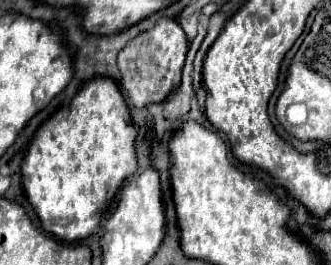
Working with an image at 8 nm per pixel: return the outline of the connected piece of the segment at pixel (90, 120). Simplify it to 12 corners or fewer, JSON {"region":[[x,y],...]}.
{"region":[[111,77],[87,81],[21,163],[41,227],[79,241],[135,173]]}

